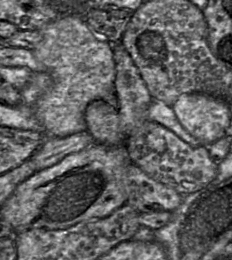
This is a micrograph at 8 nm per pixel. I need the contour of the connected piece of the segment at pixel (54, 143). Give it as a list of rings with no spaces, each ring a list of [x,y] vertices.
[[[87,130],[64,138],[48,137],[43,140],[32,158],[37,171],[40,171],[58,163],[67,155],[82,151],[94,144],[96,142]]]

